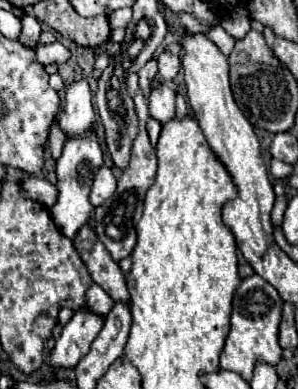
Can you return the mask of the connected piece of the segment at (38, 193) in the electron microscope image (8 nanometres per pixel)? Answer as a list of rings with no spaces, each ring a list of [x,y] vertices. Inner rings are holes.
[[[29,176],[23,180],[21,184],[23,192],[27,198],[35,200],[35,202],[41,202],[43,206],[51,208],[55,202],[57,202],[57,186],[47,182],[45,178],[39,178],[39,176]]]

